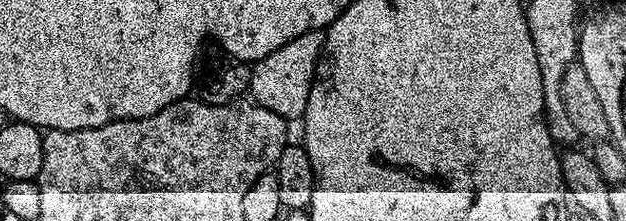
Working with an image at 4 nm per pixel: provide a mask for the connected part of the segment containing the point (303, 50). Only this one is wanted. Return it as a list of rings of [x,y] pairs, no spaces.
[[[324,31],[302,33],[302,37],[286,41],[282,49],[274,49],[274,53],[255,60],[252,80],[248,86],[251,102],[270,109],[270,113],[278,113],[278,117],[285,121],[303,120],[306,105],[310,101],[310,89],[316,80],[316,67],[320,63],[320,55],[324,52],[324,36]]]

